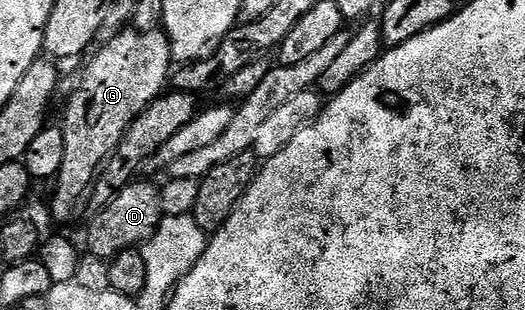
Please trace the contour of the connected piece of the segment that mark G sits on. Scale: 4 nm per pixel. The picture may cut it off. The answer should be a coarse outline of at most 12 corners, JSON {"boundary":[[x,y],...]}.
{"boundary":[[162,29],[94,51],[67,102],[51,214],[84,205],[173,74]]}

